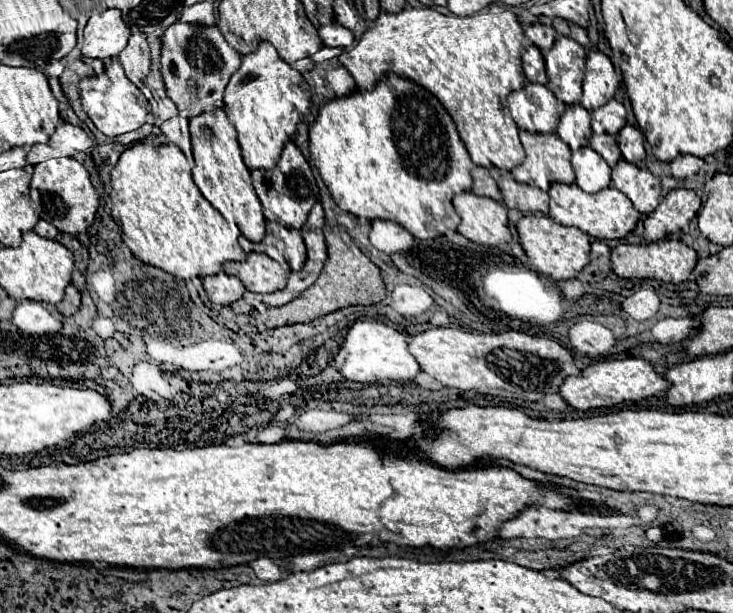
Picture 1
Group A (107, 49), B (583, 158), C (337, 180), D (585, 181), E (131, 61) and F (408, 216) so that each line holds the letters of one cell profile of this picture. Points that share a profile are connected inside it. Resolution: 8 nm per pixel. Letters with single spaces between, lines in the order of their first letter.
A
B D
C F
E

